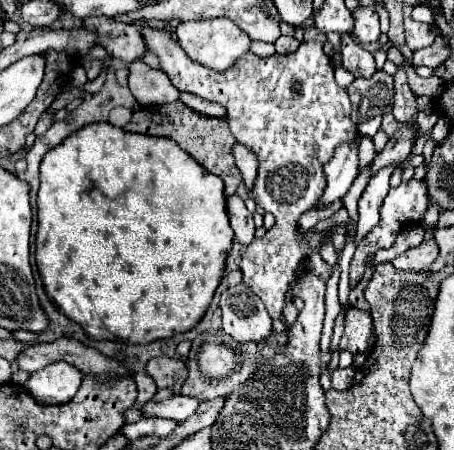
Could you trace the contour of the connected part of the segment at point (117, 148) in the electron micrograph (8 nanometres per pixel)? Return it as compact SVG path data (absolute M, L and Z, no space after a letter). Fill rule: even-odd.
M98 123L98 125L86 125L86 129L80 129L78 133L72 133L62 141L62 145L54 147L40 165L40 186L38 189L38 231L36 231L36 267L40 273L40 279L44 283L46 295L58 305L58 309L76 321L88 339L108 339L108 341L126 341L130 345L146 345L156 339L166 339L176 333L190 331L198 325L206 309L210 307L212 295L222 279L224 273L224 261L230 253L232 245L232 227L228 223L226 213L226 197L222 193L222 179L214 177L212 173L206 173L202 165L194 161L182 147L178 147L176 141L170 139L158 139L158 137L146 137L146 135L134 135L124 133L120 127L114 127L110 123Z

